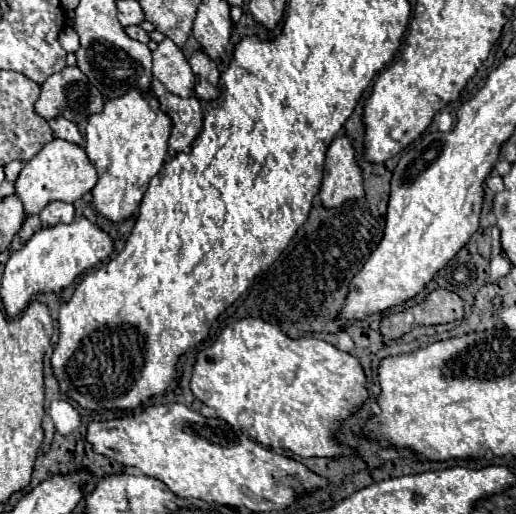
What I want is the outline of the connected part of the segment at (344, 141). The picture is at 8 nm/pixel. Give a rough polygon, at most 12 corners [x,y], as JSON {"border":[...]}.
{"border":[[338,135],[326,151],[322,205],[364,197],[352,139]]}

